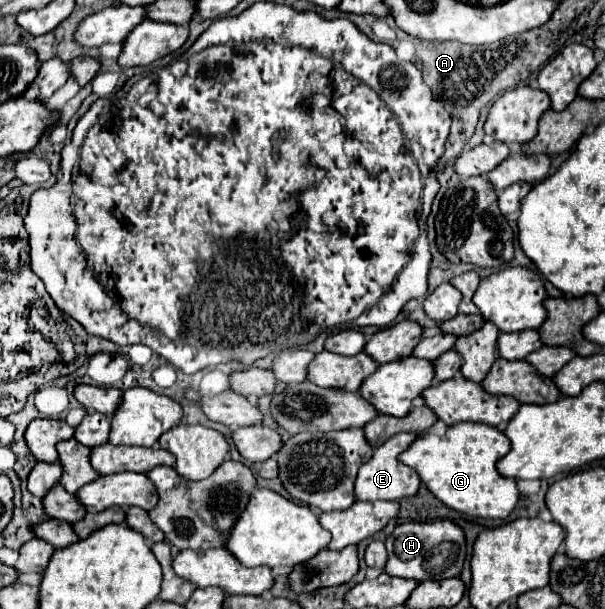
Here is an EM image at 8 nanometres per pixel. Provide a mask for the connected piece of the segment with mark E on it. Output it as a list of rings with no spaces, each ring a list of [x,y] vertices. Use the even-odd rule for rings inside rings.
[[[403,432],[403,434],[395,434],[391,440],[375,448],[373,458],[367,464],[363,464],[363,468],[359,468],[359,474],[355,480],[355,500],[375,502],[375,500],[401,500],[405,496],[415,496],[421,480],[415,470],[407,468],[405,464],[399,464],[399,458],[397,458],[415,438],[417,434]]]

